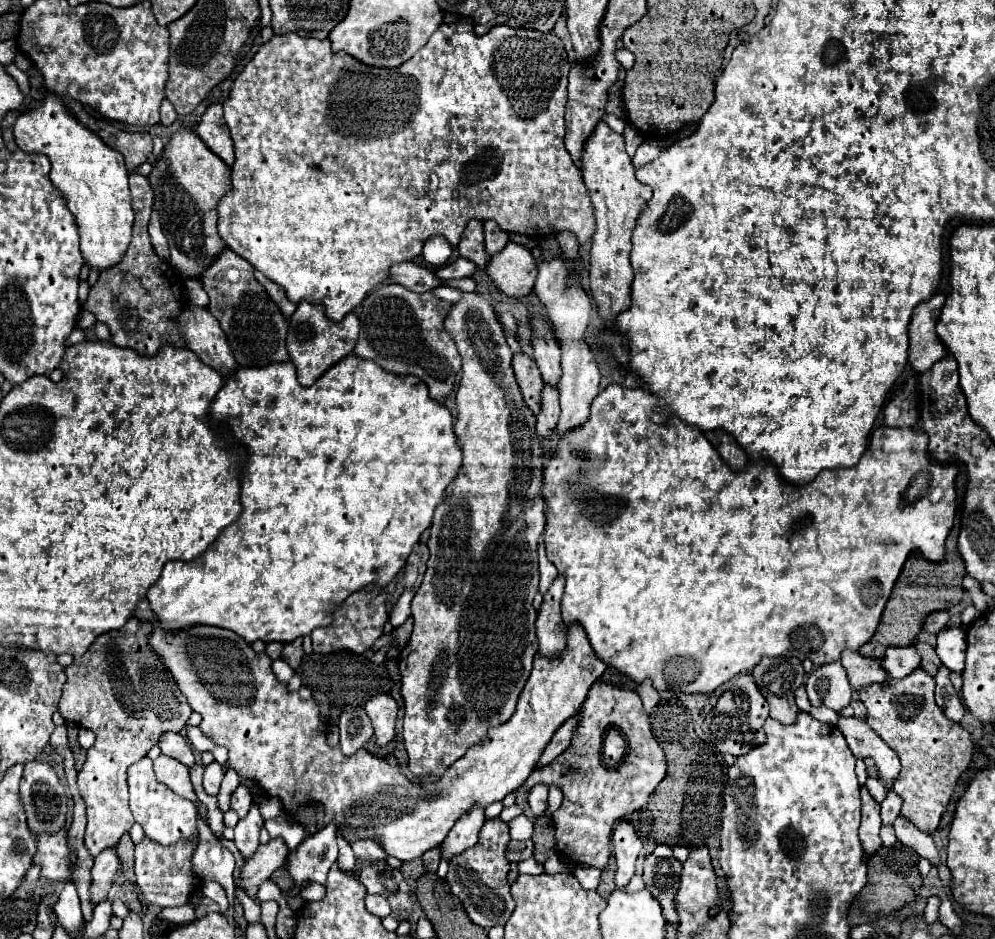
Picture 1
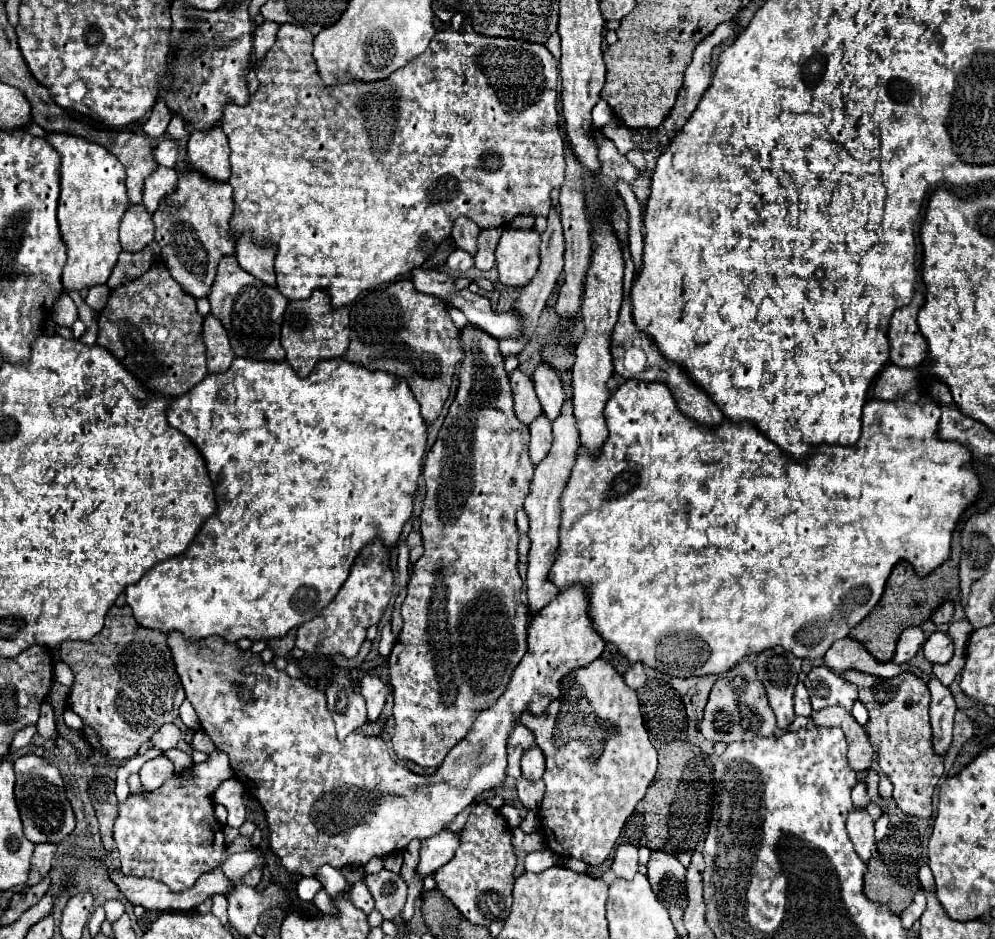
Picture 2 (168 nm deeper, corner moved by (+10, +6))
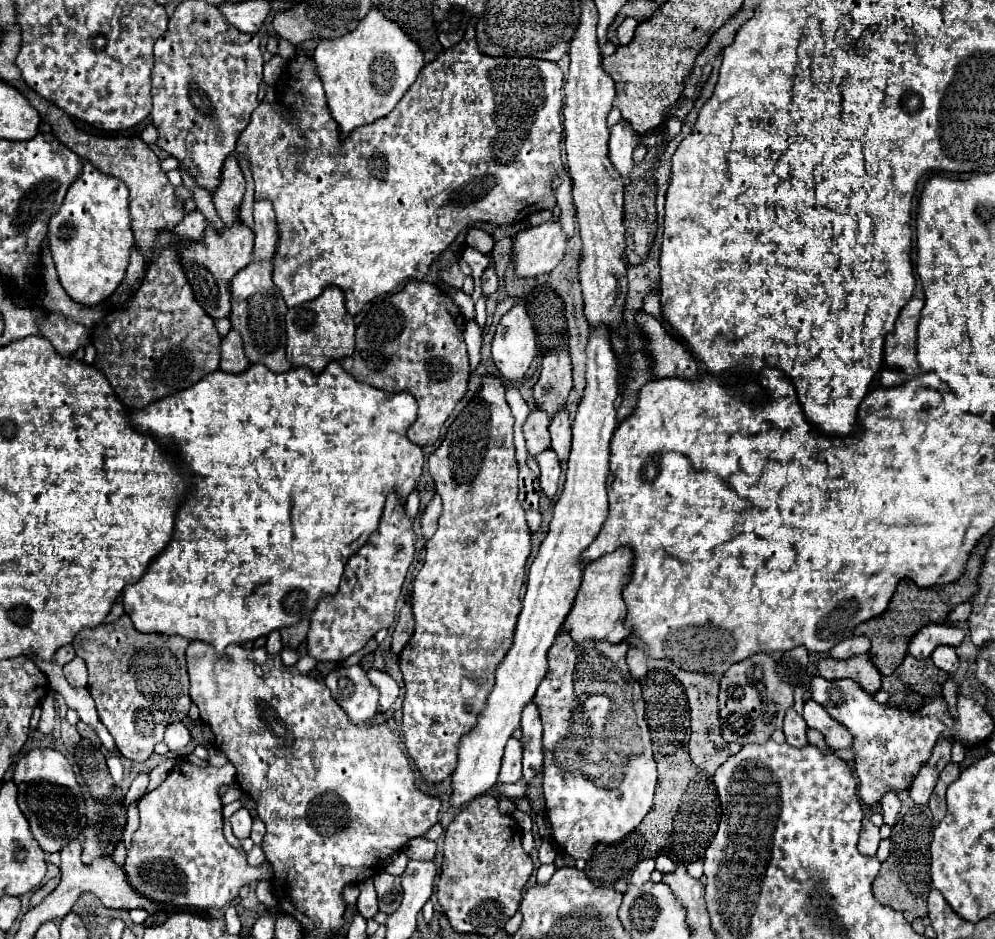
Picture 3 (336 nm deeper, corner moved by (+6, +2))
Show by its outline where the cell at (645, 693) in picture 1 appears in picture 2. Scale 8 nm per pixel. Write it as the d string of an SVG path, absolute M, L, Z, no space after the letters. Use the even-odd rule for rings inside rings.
M640 663L632 665L632 667L624 673L624 681L626 681L626 685L628 685L632 691L638 691L638 689L646 683L646 671L644 671L644 667L642 667Z

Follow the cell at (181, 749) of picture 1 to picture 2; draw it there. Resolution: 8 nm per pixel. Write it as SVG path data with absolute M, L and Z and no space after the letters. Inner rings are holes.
M166 723L166 725L162 725L162 727L152 735L150 745L156 747L156 749L160 749L160 751L164 753L164 751L168 751L168 749L174 749L176 743L178 743L178 739L180 739L180 729L178 729L174 723Z

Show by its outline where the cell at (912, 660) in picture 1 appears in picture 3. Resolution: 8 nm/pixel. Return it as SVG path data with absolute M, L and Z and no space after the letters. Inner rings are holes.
M928 623L922 627L910 641L908 653L916 659L926 659L932 655L932 651L940 645L950 645L956 647L964 639L964 631L958 627L950 625L938 625L938 623Z

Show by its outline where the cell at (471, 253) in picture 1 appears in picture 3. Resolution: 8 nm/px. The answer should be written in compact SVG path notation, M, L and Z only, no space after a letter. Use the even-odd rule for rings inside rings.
M470 229L466 233L466 245L474 247L474 249L478 249L482 253L490 253L492 247L494 247L494 239L492 239L490 233L486 233L482 229Z

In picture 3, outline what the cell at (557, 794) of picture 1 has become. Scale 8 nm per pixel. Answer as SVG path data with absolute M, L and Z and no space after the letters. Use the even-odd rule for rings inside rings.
M523 778L519 779L514 784L506 784L497 781L495 786L499 792L499 799L502 799L504 797L525 797L528 789L528 786L525 784Z

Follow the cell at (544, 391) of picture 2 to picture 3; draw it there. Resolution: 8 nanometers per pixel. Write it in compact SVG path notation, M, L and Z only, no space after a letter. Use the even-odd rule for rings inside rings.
M566 411L552 417L550 435L552 435L552 449L556 451L558 461L566 463L570 455L570 445L572 445L572 421Z

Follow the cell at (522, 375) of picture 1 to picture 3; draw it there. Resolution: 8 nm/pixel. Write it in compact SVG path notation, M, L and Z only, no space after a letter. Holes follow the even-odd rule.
M532 409L526 423L524 423L524 437L526 437L526 449L532 455L540 455L542 451L550 449L550 433L548 433L548 417L540 413L538 409Z

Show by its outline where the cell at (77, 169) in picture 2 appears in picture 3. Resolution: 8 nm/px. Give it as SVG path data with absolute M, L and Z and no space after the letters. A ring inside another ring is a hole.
M84 161L82 175L72 183L64 203L50 219L48 241L58 279L68 297L88 307L106 301L122 283L134 245L124 183L116 181L116 177L106 177L92 163Z

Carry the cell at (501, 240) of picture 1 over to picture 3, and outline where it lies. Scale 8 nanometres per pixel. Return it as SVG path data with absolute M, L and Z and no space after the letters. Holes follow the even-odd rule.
M486 269L480 279L482 279L482 293L484 295L492 295L498 289L498 277L496 277L494 269Z

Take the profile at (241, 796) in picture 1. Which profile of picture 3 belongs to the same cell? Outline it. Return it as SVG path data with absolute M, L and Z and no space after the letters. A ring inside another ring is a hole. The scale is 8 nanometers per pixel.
M240 809L236 811L232 817L230 817L230 823L232 823L232 831L238 839L246 839L250 837L250 829L252 829L252 817L248 813L248 809Z

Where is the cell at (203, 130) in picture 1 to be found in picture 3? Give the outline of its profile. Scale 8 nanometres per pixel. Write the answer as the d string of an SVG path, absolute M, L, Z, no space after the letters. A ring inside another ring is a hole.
M228 157L228 163L224 163L220 189L216 189L216 193L212 197L224 225L236 223L240 203L244 197L244 189L246 189L246 181L244 181L244 175L238 167L238 161L236 161L236 157Z

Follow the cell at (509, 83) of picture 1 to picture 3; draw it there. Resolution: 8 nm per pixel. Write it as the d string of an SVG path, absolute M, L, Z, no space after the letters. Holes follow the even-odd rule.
M460 41L460 45L456 45L456 47L452 47L452 49L444 51L444 53L440 53L440 55L436 57L436 61L428 63L428 65L420 71L416 83L412 85L412 89L400 99L400 103L396 105L396 109L392 109L392 113L390 113L388 117L382 117L380 121L376 121L376 123L372 123L372 125L364 125L364 127L352 131L350 137L342 141L342 139L338 137L338 127L336 127L332 115L328 113L324 89L322 89L322 83L320 83L320 79L316 77L316 73L314 73L314 69L312 69L312 59L306 57L304 53L296 53L296 57L288 63L288 69L286 69L284 79L278 83L278 87L286 87L286 103L284 103L284 101L278 101L278 103L282 103L282 109L290 113L292 121L286 123L286 121L276 113L276 109L274 109L270 103L262 101L262 103L254 109L252 119L250 119L248 127L244 129L244 133L240 135L238 149L236 149L236 153L244 153L244 155L250 159L252 177L254 177L254 183L256 183L256 197L258 197L258 199L260 199L260 197L268 197L268 199L272 201L272 205L274 205L274 211L276 211L276 219L278 219L278 227L280 227L280 253L278 253L276 259L274 259L274 281L276 281L278 289L282 291L286 305L288 305L288 307L294 307L294 305L312 301L312 299L316 299L326 287L334 285L334 287L340 287L340 289L344 291L348 313L350 313L350 315L356 315L356 313L360 313L360 309L362 309L366 303L370 303L374 297L378 297L378 295L382 295L382 293L394 293L398 287L402 287L402 285L404 285L406 281L410 281L410 279L422 279L422 277L428 273L432 261L434 261L434 259L456 239L456 235L458 235L462 229L466 229L468 225L478 223L478 221L486 221L486 223L496 223L498 227L504 227L504 225L514 225L514 221L528 219L528 217L530 217L532 213L536 213L536 211L554 209L554 205L556 205L556 195L554 195L554 189L552 189L552 179L564 169L564 167L562 167L562 117L560 117L560 115L562 115L562 83L564 83L564 81L562 81L562 71L560 71L560 67L558 67L556 63L548 63L548 61L540 61L540 59L514 59L514 57L500 57L500 59L498 59L498 57L484 57L484 55L476 49L476 41Z

